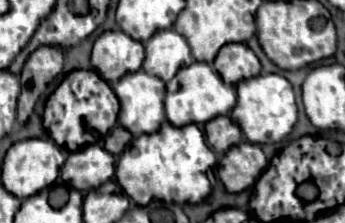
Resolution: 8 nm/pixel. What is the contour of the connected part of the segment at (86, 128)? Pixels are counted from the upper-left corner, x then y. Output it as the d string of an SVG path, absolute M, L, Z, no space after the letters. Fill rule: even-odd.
M74 70L70 72L60 86L48 96L44 106L44 128L50 138L64 150L76 152L88 144L98 144L116 124L120 104L112 88L98 76L94 70Z

